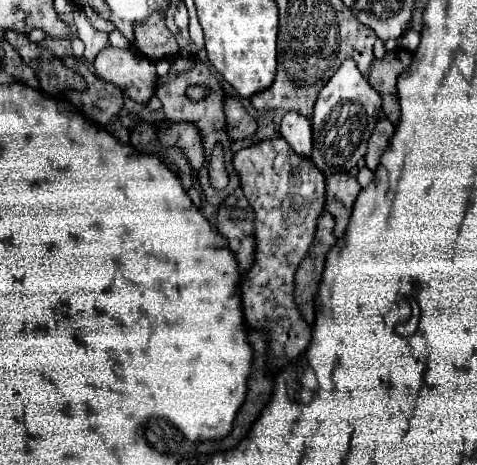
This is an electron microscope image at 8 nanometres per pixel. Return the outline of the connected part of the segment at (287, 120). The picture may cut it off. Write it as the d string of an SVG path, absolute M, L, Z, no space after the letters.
M297 111L285 113L281 121L281 137L291 143L291 147L303 155L309 157L313 149L313 125L307 117L303 117Z

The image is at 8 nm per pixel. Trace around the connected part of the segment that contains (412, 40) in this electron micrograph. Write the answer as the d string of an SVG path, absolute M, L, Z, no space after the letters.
M407 29L407 33L397 41L397 47L399 47L399 49L407 49L407 51L415 51L417 45L419 45L419 39L421 39L419 31Z

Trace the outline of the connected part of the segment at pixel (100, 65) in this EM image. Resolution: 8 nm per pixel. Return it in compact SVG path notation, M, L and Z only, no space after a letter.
M105 47L95 57L93 65L99 77L111 81L113 85L119 85L119 89L123 89L123 93L137 103L147 103L155 93L155 63L133 47Z

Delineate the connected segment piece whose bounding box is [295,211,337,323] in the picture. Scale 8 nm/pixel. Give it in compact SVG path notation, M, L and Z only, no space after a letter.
M325 211L319 219L315 241L295 275L295 299L307 323L315 321L315 293L319 289L321 275L325 269L325 257L329 249L337 243L333 227L335 227L335 219L331 213Z

